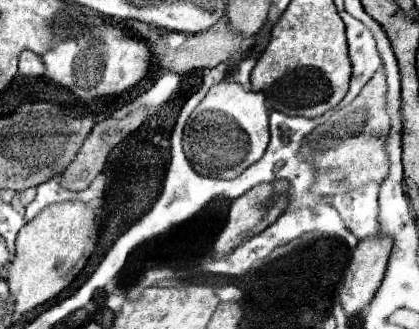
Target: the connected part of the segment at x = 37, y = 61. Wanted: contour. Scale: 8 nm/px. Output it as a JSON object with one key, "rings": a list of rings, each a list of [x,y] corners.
{"rings":[[[31,50],[21,52],[19,56],[19,74],[21,76],[43,76],[45,74],[45,64],[41,56],[37,56]]]}

